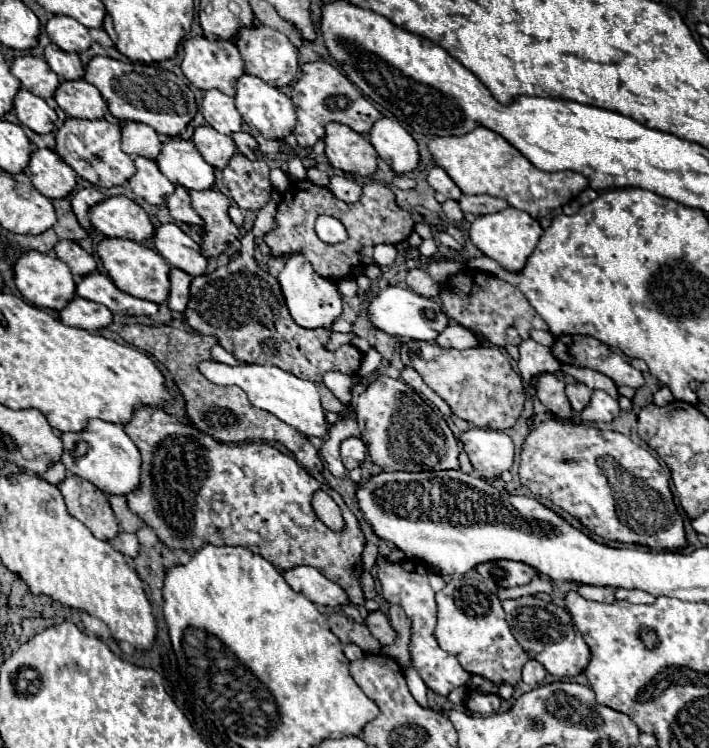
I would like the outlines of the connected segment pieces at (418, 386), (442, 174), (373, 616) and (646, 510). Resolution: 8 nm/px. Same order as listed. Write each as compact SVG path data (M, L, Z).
M405 366L405 368L401 370L401 378L403 378L403 380L405 380L417 394L423 394L425 398L429 398L429 400L441 410L443 416L451 416L451 408L449 408L449 406L447 406L447 404L445 404L445 402L443 402L443 400L441 400L441 398L439 398L427 384L425 384L425 382L423 382L423 378L417 374L415 368Z
M431 166L429 172L427 172L427 182L437 190L441 192L445 198L453 198L453 200L459 200L459 196L463 194L457 184L449 178L449 174L441 168L441 166Z
M379 610L369 612L367 618L365 618L365 624L367 624L369 632L371 632L381 644L393 644L395 632L393 632L393 628L391 628L391 624L389 624L389 618L387 618L383 612L379 612Z
M543 374L539 378L537 398L547 410L551 410L553 418L547 418L539 426L533 426L523 442L519 476L521 482L533 492L533 496L553 502L561 510L581 520L581 524L591 532L607 540L617 540L623 544L643 544L649 548L683 548L685 530L681 514L675 508L673 494L669 490L669 472L663 470L661 464L645 448L633 444L627 436L619 432L603 432L579 422L565 396L565 384L555 374Z

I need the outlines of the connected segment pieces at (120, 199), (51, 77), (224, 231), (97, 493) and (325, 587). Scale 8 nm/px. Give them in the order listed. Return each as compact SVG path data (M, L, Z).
M111 196L89 208L91 226L107 238L127 238L143 242L153 236L153 224L145 210L127 196Z
M31 54L17 56L13 60L11 74L21 82L23 88L41 98L51 98L59 86L59 76L47 66L47 62Z
M217 188L189 190L189 194L193 210L203 218L201 254L207 258L217 258L241 236L239 228L229 218L231 198Z
M67 474L67 478L57 488L65 498L69 514L83 522L95 538L111 540L119 534L119 526L107 496L89 480Z
M295 566L289 570L281 570L287 584L295 590L307 596L315 604L323 606L337 606L347 604L347 596L335 582L327 580L317 568L313 566Z

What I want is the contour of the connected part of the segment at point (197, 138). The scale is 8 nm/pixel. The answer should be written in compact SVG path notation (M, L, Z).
M209 124L195 128L193 132L193 144L197 146L197 150L201 152L201 156L215 168L225 168L229 158L235 154L237 146L231 140L231 136L219 134L215 128L211 128Z

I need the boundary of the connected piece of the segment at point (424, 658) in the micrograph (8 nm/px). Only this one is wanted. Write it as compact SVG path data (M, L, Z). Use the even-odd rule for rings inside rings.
M379 556L377 558L377 578L381 582L381 596L389 604L399 604L403 608L403 612L407 614L407 618L411 620L411 644L409 644L411 666L419 672L419 676L427 684L427 688L441 696L447 696L453 688L465 686L467 680L471 678L471 674L463 670L463 666L459 664L459 660L453 654L441 650L441 646L437 644L437 640L433 636L435 612L437 612L435 592L445 588L445 580L441 578L441 574L433 572L429 566L425 566L425 562L405 560L401 564L393 564L385 556Z

